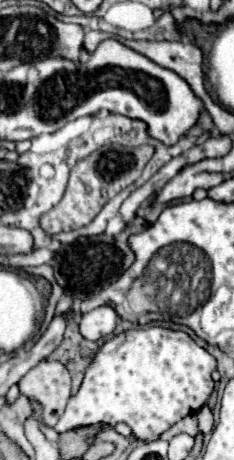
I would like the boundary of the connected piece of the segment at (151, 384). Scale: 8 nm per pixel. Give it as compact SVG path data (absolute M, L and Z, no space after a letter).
M160 326L122 332L114 336L112 340L108 340L98 350L78 394L70 398L66 412L62 414L62 418L58 420L54 428L56 432L66 432L80 426L92 426L98 422L106 422L112 426L118 422L124 422L132 428L134 438L142 442L156 440L172 424L176 424L188 414L196 414L208 402L214 390L214 380L212 380L214 370L216 370L214 356L208 354L204 348L200 348L186 332L166 330Z

